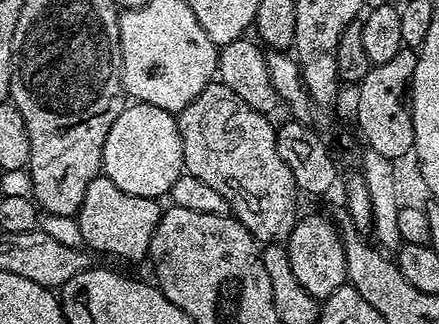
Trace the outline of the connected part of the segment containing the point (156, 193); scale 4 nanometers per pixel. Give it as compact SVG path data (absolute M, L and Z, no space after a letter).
M129 104L114 119L114 127L108 129L104 144L103 176L109 177L114 187L122 187L130 195L142 195L157 199L171 194L174 179L184 172L180 122L162 107Z

